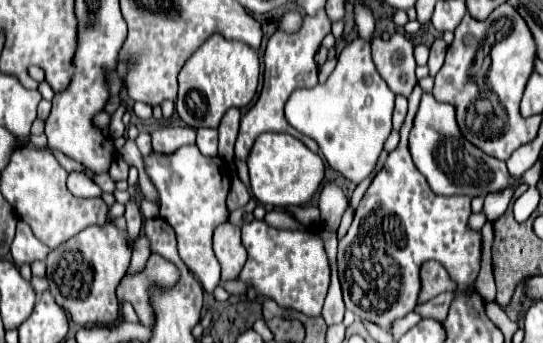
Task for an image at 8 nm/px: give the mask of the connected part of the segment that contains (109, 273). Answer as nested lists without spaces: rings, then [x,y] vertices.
[[[113,204],[109,206],[107,220],[101,226],[89,226],[81,230],[77,236],[53,248],[47,256],[47,282],[49,292],[55,296],[57,304],[61,304],[75,324],[85,326],[87,322],[111,326],[119,320],[119,302],[115,290],[125,276],[131,260],[133,240],[125,230],[119,230],[113,220],[123,216],[125,206]]]

